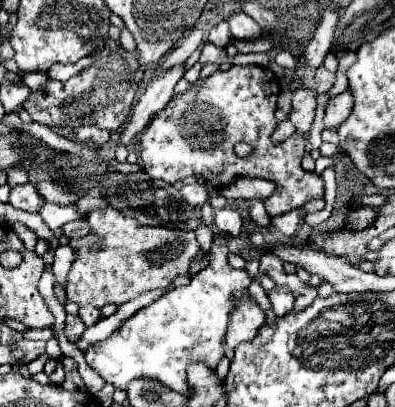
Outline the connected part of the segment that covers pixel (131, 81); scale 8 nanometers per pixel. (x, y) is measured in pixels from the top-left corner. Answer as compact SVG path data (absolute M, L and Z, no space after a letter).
M108 38L106 44L90 54L94 58L92 66L72 76L66 82L48 80L46 86L38 92L32 92L22 104L34 122L40 122L50 128L60 126L98 126L100 130L120 130L138 96L140 84L144 80L144 66L136 54L126 52L120 42Z

